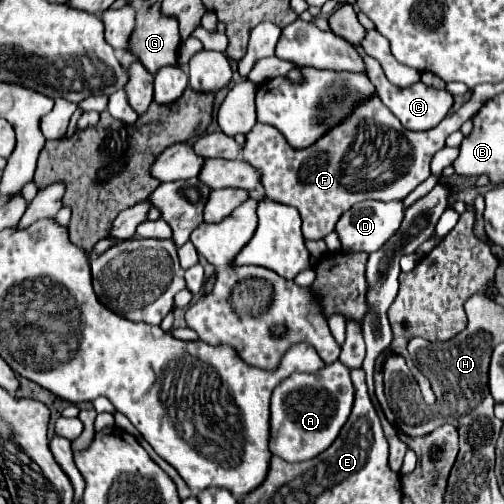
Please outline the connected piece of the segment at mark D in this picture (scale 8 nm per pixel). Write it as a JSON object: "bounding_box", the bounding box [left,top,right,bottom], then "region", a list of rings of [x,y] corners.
{"bounding_box":[334,201,404,253],"region":[[[362,201],[362,203],[354,205],[346,213],[342,213],[342,217],[338,219],[338,225],[334,229],[338,233],[342,251],[344,253],[360,253],[360,251],[372,253],[374,249],[380,249],[396,233],[396,229],[400,227],[402,215],[404,215],[402,201],[388,201],[388,203]]]}

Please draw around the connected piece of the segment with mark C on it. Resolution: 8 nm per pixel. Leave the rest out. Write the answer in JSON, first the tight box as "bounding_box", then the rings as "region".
{"bounding_box":[356,45,452,131],"region":[[[358,45],[356,49],[360,51],[360,55],[362,55],[364,61],[366,61],[368,79],[370,79],[372,85],[376,87],[378,97],[380,97],[382,103],[398,117],[398,121],[400,121],[406,129],[410,129],[410,131],[428,131],[428,129],[432,129],[434,125],[438,125],[438,123],[448,115],[448,111],[450,111],[450,107],[452,107],[452,95],[450,95],[446,89],[440,91],[440,89],[434,89],[434,87],[424,85],[422,81],[418,81],[418,83],[410,85],[410,87],[404,87],[404,89],[402,89],[402,87],[396,87],[396,85],[392,85],[392,83],[386,79],[384,71],[382,71],[382,67],[380,67],[380,63],[378,63],[376,59],[368,57],[368,55],[362,51],[360,45]]]}

